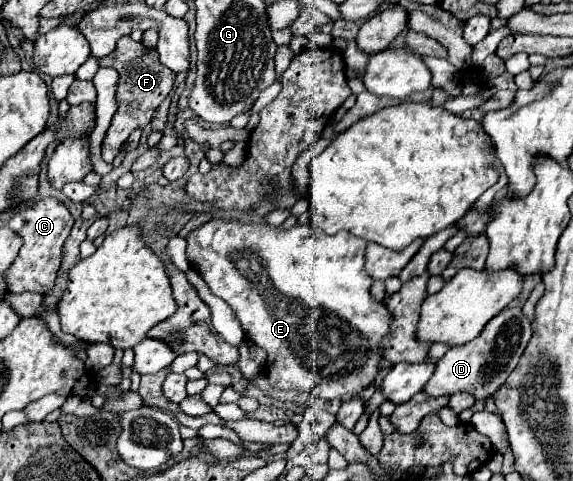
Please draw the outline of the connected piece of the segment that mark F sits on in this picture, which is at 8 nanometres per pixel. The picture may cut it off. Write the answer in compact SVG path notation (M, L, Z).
M129 35L121 37L117 41L117 49L111 55L107 55L105 59L101 59L99 65L119 71L119 83L117 83L117 93L115 93L119 107L117 107L111 127L103 139L103 161L113 163L121 143L129 137L129 133L137 127L149 125L153 111L171 93L173 83L175 83L175 75L165 65L161 65L155 49L147 49L143 43L133 41Z

